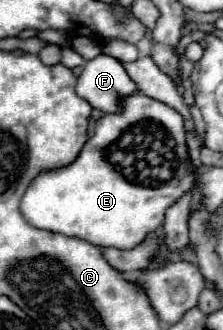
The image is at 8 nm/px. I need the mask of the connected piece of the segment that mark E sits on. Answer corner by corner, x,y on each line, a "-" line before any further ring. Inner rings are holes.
140,92
120,98
118,106
120,112
102,114
96,120
94,136
88,138
74,162
62,168
44,170
30,182
20,210
32,226
74,236
94,246
132,248
164,222
164,212
172,202
194,188
194,170
188,156
182,116
164,102

